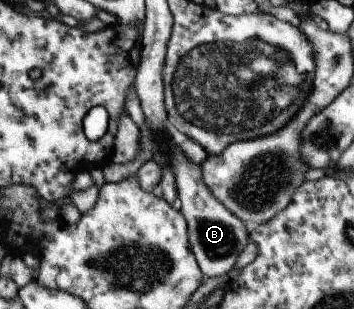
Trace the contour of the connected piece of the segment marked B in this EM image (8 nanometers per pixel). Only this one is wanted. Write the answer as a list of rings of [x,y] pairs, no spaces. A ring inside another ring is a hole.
[[[149,122],[141,126],[141,150],[142,154],[129,162],[129,164],[116,164],[111,162],[104,166],[104,180],[107,183],[125,182],[125,178],[131,178],[139,173],[149,161],[153,161],[157,152],[167,152],[173,176],[177,180],[178,188],[178,207],[183,212],[187,223],[189,224],[189,239],[192,243],[192,252],[196,255],[196,260],[200,264],[201,271],[206,278],[221,278],[227,276],[231,270],[234,270],[239,256],[243,250],[249,246],[249,237],[251,233],[247,232],[245,224],[239,219],[219,198],[211,192],[211,188],[205,184],[203,178],[203,163],[195,164],[187,158],[187,154],[177,146],[173,140],[172,131],[165,132],[161,130],[161,136],[153,136]]]

